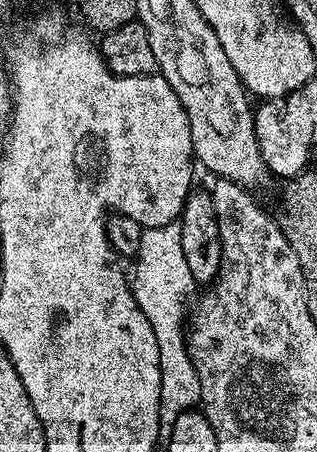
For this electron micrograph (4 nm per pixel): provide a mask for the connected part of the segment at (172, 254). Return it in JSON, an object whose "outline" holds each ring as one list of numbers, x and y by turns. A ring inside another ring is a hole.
{"outline":[[179,221,146,228,137,258,139,272,133,275,135,300,141,305,145,317,149,317,149,325,153,325,153,333,159,346,163,378,163,400,159,406,159,421,164,428,173,426,178,421,179,414,198,397,199,391,201,395,201,380,192,352,189,350,189,339,188,336,187,339,183,336,187,298,197,288,183,248,183,230,184,224],[171,367,183,367,183,375,171,375]]}

